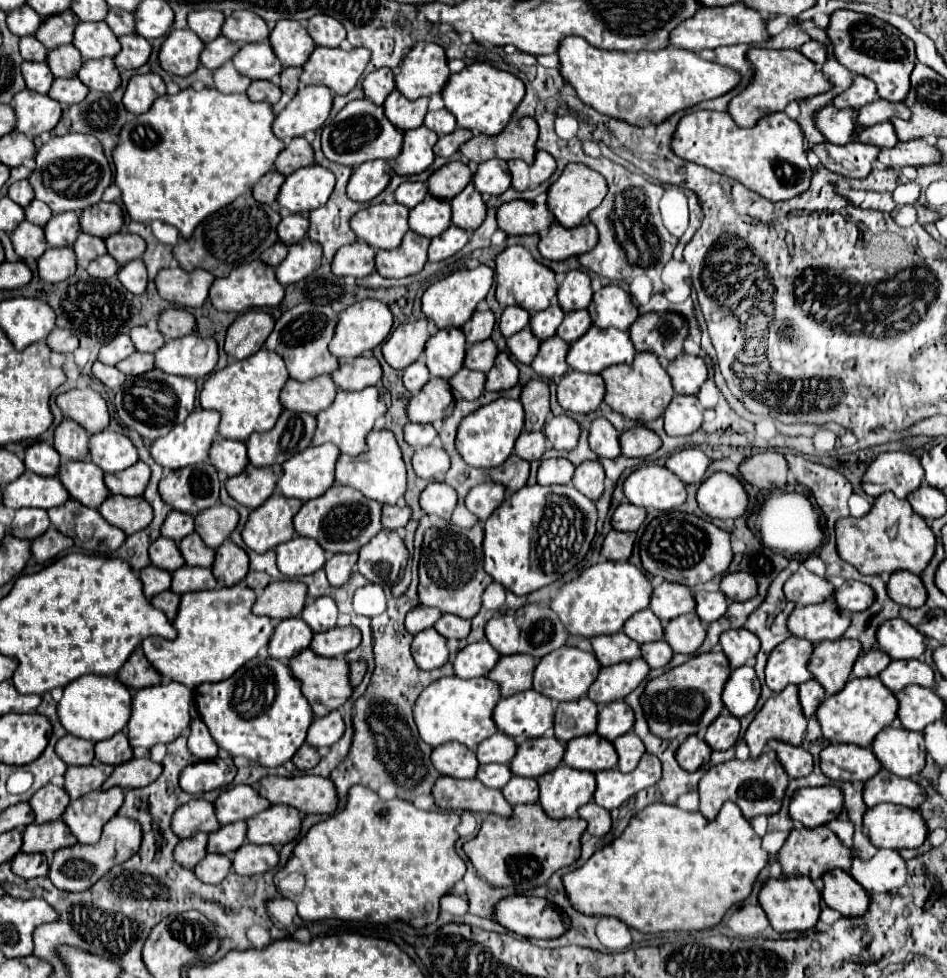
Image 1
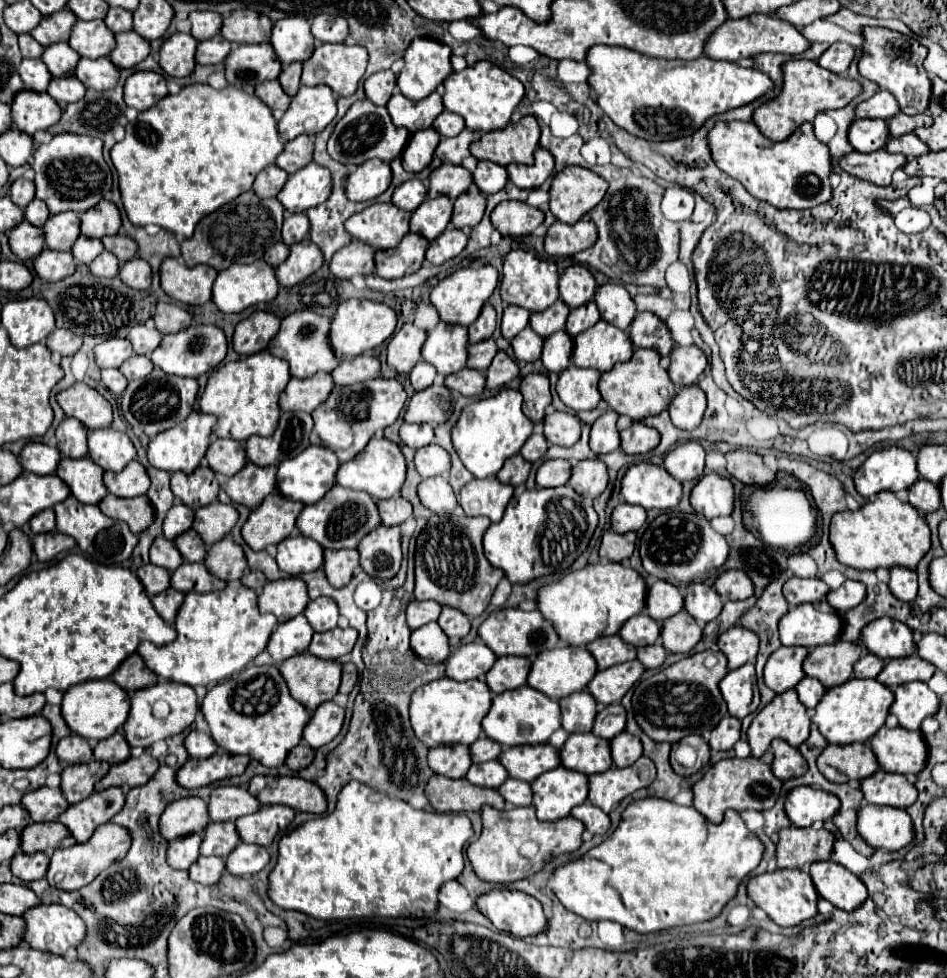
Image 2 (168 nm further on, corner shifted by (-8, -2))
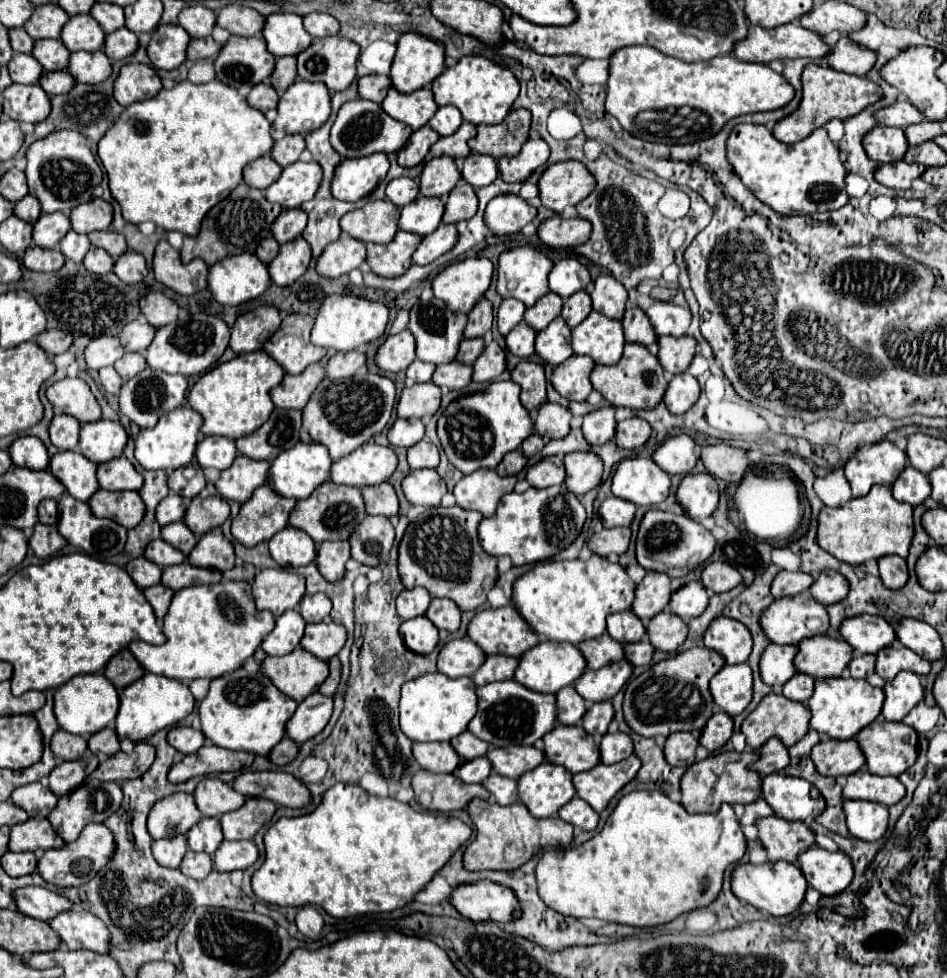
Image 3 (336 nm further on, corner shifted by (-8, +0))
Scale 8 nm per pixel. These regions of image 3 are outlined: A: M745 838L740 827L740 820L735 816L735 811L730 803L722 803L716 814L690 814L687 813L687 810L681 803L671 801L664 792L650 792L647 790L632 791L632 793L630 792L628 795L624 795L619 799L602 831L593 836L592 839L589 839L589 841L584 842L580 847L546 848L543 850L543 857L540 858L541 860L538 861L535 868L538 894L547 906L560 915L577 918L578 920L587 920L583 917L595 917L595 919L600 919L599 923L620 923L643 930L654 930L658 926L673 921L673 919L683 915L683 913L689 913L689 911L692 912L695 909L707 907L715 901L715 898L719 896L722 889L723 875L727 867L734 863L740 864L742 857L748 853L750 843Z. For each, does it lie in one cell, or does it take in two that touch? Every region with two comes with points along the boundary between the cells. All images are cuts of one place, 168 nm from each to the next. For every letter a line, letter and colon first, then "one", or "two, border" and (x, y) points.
A: one

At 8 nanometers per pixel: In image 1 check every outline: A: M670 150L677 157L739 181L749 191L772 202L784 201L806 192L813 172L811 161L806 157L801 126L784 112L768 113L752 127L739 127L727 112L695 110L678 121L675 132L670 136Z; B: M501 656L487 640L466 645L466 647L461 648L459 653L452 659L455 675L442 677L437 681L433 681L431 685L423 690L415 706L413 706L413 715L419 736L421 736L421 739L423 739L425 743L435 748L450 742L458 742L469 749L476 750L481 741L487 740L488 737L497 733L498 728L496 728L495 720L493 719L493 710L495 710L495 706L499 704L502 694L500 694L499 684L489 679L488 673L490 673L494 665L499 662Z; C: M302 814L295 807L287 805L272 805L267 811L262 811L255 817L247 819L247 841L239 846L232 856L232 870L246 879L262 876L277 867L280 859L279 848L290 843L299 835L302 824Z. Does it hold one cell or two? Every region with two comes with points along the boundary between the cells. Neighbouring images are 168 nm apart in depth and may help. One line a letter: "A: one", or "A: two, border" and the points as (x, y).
A: one
B: two, border (455, 675), (462, 678), (487, 676)
C: two, border (247, 841), (256, 844), (272, 844), (278, 849)

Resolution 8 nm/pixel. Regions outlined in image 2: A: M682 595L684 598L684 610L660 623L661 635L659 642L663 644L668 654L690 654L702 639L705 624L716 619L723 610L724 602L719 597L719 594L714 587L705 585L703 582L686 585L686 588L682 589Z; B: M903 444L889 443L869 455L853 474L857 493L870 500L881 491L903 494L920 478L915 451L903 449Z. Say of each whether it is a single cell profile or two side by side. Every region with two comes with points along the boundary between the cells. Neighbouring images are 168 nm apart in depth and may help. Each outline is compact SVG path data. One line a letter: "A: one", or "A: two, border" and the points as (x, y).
A: two, border (683, 610), (693, 618), (702, 627)
B: one

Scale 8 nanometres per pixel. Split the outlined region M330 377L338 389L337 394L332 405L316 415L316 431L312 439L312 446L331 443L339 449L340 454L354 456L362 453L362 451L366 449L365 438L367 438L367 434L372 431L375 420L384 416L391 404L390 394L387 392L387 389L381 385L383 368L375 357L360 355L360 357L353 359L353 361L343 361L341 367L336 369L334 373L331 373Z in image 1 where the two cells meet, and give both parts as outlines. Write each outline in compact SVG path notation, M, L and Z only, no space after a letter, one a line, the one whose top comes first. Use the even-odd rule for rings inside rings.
M360 355L353 361L343 361L330 377L340 391L360 391L372 385L380 386L383 368L375 357Z
M372 385L353 392L337 390L332 405L316 415L316 431L312 446L331 443L339 449L340 454L354 456L362 453L366 449L365 438L372 431L375 420L384 416L390 404L390 394L382 385Z

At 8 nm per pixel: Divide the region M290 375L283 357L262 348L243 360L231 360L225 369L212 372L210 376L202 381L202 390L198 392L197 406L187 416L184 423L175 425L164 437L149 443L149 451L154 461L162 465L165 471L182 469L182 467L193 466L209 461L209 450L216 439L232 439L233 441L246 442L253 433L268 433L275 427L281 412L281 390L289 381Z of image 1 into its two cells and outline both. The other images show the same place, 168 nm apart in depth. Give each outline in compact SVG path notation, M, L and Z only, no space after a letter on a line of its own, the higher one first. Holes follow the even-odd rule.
M262 348L243 360L231 360L225 369L212 372L210 376L202 381L202 390L198 392L197 405L202 409L219 411L221 420L219 422L218 434L220 438L232 439L233 441L246 442L253 433L268 433L275 427L281 412L281 390L289 381L290 375L283 357Z
M197 405L192 413L187 416L184 423L175 425L164 437L149 443L149 451L154 461L162 465L165 471L182 469L209 461L209 450L212 443L219 438L218 427L221 420L219 411L202 409Z

